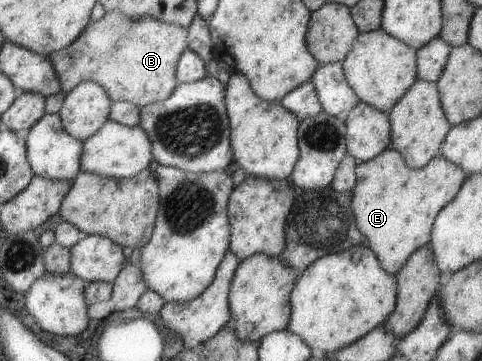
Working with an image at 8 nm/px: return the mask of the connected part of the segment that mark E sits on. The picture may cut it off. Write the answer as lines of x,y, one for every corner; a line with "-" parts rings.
394,149
383,150
370,160
357,162
355,168
356,182
350,198
351,211
357,229
366,240
365,245
373,252
383,270
388,274
395,275
417,248
428,245
437,214
441,208
453,200
466,176
457,164
451,164
440,153
433,156
428,164
419,169
409,168

